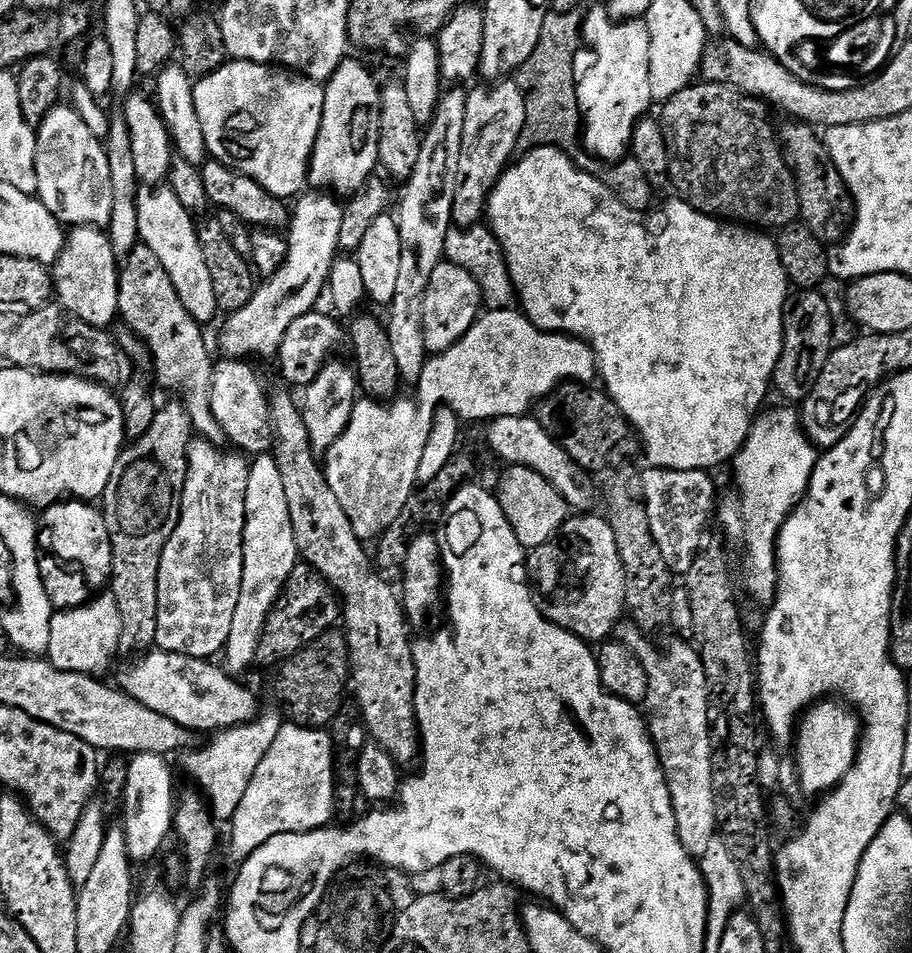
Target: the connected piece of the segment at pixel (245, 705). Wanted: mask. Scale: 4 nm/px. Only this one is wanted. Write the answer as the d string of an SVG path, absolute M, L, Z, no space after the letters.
M159 650L149 651L137 660L140 661L121 674L119 687L142 702L142 706L150 706L150 710L158 710L158 714L166 714L166 718L178 722L178 726L193 734L220 733L240 724L248 724L258 715L255 694L243 688L236 681L239 679L225 671L219 663L216 665L216 662L199 660L186 654Z

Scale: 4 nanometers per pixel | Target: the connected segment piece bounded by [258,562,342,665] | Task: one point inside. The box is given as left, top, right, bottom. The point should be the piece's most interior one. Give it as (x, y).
(307, 608)

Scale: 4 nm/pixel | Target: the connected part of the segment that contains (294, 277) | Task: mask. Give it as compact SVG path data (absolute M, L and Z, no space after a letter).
M308 192L296 201L290 216L286 262L257 287L250 302L225 320L218 344L228 358L272 356L280 351L286 331L294 320L313 311L321 294L327 289L330 272L338 258L339 227L342 226L343 205L326 192Z

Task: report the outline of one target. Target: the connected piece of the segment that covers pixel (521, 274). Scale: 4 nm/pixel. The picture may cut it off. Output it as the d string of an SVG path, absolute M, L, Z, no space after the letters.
M542 147L523 153L505 168L488 198L486 224L501 244L519 307L528 321L544 332L574 336L591 345L596 355L599 379L604 379L603 387L608 396L636 429L642 441L643 455L648 455L647 463L654 468L713 470L727 460L728 463L735 461L750 434L752 421L765 407L768 388L770 392L773 387L778 358L784 345L784 308L788 305L790 295L788 275L771 235L702 214L679 198L672 198L669 204L658 208L649 212L627 209L600 180L599 175L583 172L574 160L556 148Z

